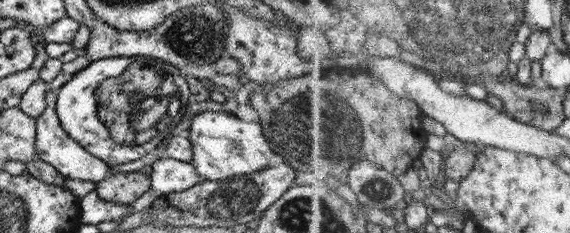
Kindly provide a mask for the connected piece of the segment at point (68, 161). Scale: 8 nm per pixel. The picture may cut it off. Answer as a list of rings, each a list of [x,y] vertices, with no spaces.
[[[51,90],[45,92],[44,111],[41,116],[36,118],[34,142],[36,157],[50,164],[61,176],[65,176],[65,180],[71,184],[79,181],[100,182],[109,174],[109,167],[102,160],[91,156],[89,152],[83,150],[79,144],[65,134],[54,111],[56,95],[57,93],[53,94]]]

